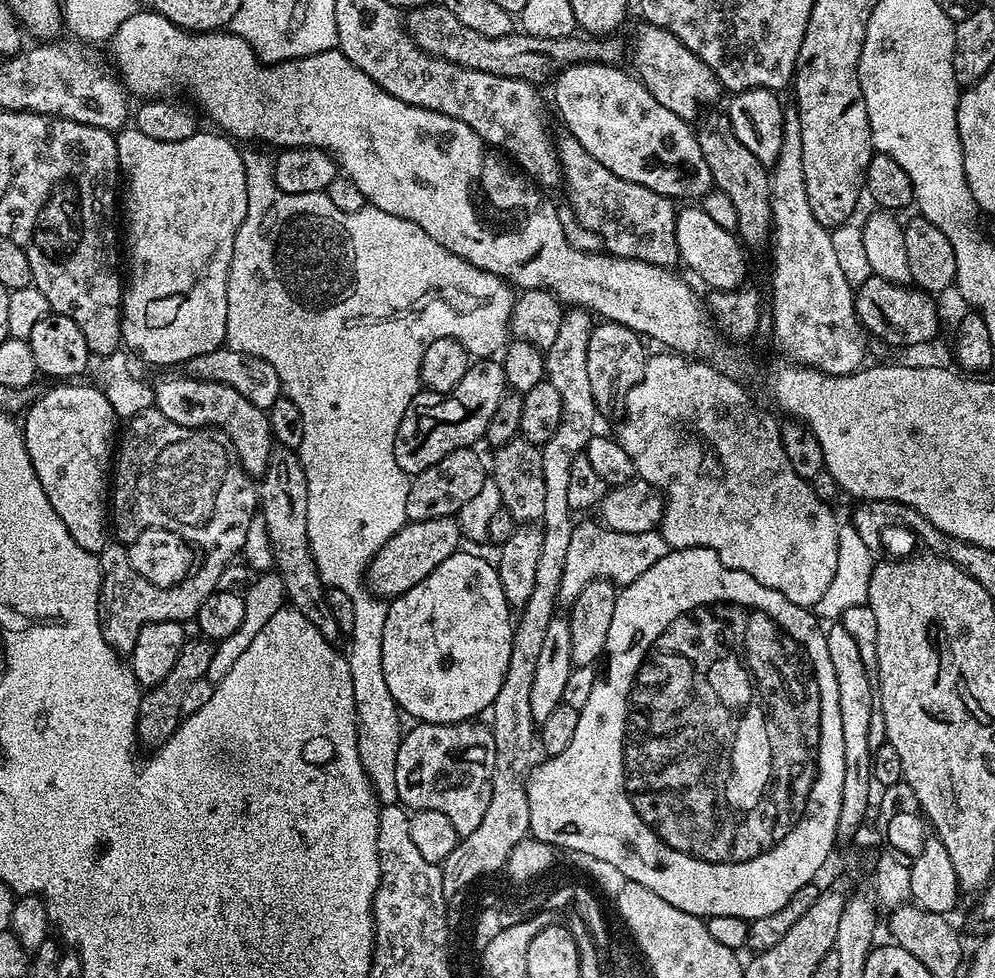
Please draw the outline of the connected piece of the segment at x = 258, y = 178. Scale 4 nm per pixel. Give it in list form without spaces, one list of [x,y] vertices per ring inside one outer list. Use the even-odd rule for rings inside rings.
[[[264,152],[243,153],[244,169],[246,170],[246,218],[234,238],[234,254],[230,262],[228,289],[226,290],[226,334],[227,347],[236,352],[250,354],[254,358],[262,358],[262,362],[270,362],[278,373],[283,395],[287,396],[302,414],[303,433],[302,446],[298,455],[306,474],[306,534],[310,542],[310,550],[314,562],[325,580],[328,588],[342,590],[354,602],[354,630],[350,633],[352,645],[346,648],[348,665],[350,666],[350,682],[354,682],[354,700],[364,700],[364,756],[362,764],[374,764],[374,770],[388,768],[388,744],[400,744],[402,728],[392,724],[392,717],[400,718],[400,707],[392,703],[390,689],[386,687],[386,674],[382,674],[382,630],[386,630],[386,614],[388,604],[369,591],[366,583],[368,565],[387,542],[402,530],[409,522],[406,514],[406,494],[410,494],[411,479],[407,472],[398,466],[398,458],[394,458],[394,438],[398,434],[398,426],[415,398],[421,391],[420,367],[422,354],[426,354],[426,346],[438,338],[454,338],[462,342],[472,358],[492,358],[507,345],[510,339],[512,323],[512,306],[514,292],[508,281],[489,272],[483,272],[470,262],[458,258],[458,254],[450,254],[446,246],[438,246],[422,226],[410,222],[406,218],[398,218],[394,214],[386,214],[386,210],[378,210],[365,206],[354,213],[344,213],[330,202],[325,193],[286,194],[276,185],[272,173],[274,163],[271,155]]]

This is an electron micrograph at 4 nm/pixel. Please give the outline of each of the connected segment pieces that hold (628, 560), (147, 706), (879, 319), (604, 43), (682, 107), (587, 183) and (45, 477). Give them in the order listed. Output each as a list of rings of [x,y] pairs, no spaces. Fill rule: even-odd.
[[[599,522],[577,523],[570,534],[570,550],[566,550],[566,570],[562,570],[559,599],[571,606],[582,589],[595,580],[611,580],[617,586],[634,582],[638,574],[646,574],[658,558],[670,551],[668,544],[660,537],[659,531],[642,534],[622,534],[618,530],[605,528]]]
[[[203,638],[185,639],[170,674],[162,678],[153,688],[147,689],[140,697],[140,705],[136,711],[136,738],[141,745],[144,744],[148,750],[161,748],[176,732],[182,719],[182,697],[186,690],[190,690],[191,684],[205,679],[210,670],[210,658],[214,658],[214,644],[211,640]]]
[[[876,275],[866,278],[855,289],[856,319],[869,337],[880,336],[889,328],[894,335],[900,336],[904,344],[924,344],[936,336],[940,328],[940,316],[931,295],[907,284],[892,284]]]
[[[426,2],[421,8],[411,9],[406,16],[406,27],[408,37],[428,56],[437,56],[463,68],[482,70],[486,74],[518,78],[537,86],[543,85],[543,80],[551,81],[555,73],[575,64],[620,66],[626,60],[626,44],[616,34],[573,34],[562,38],[538,38],[513,30],[510,35],[502,38],[486,38],[486,34],[477,34],[470,30],[470,26],[458,22],[458,18],[454,18],[454,14],[450,14],[450,10],[446,10],[446,6],[438,2]]]
[[[644,22],[636,32],[636,41],[630,44],[630,60],[636,63],[635,75],[641,84],[666,106],[666,110],[674,110],[678,118],[692,122],[701,115],[702,110],[707,109],[716,99],[722,95],[720,79],[698,58],[698,54],[691,52],[670,30],[662,30],[658,26]]]
[[[561,136],[556,157],[560,160],[562,188],[568,191],[566,204],[574,210],[578,222],[598,234],[603,251],[609,256],[672,268],[680,260],[676,241],[677,205],[662,194],[654,194],[654,190],[646,190],[646,186],[638,186],[638,182],[626,182],[626,178],[618,178],[618,174],[606,170],[598,158],[586,154],[578,138]]]
[[[60,382],[49,392],[37,395],[23,413],[22,431],[34,474],[38,474],[50,506],[70,530],[70,538],[82,550],[99,554],[110,540],[106,517],[110,512],[110,465],[114,460],[118,417],[99,387],[80,383],[84,382]]]

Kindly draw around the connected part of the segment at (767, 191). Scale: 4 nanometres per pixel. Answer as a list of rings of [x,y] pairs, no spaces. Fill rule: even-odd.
[[[708,110],[695,121],[694,131],[698,138],[698,146],[702,148],[702,158],[706,158],[706,166],[710,166],[712,183],[715,191],[726,194],[734,211],[738,213],[736,232],[745,249],[760,248],[769,243],[772,233],[771,218],[771,182],[769,169],[738,138],[734,138],[734,128],[730,126],[727,115],[723,111]]]

